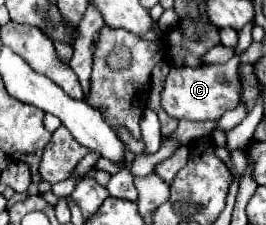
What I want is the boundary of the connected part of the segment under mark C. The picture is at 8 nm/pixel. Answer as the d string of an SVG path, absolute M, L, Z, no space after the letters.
M232 58L226 64L204 64L198 68L182 66L170 68L162 88L162 108L176 120L218 120L224 112L232 110L240 102L242 84L236 76L240 60Z

